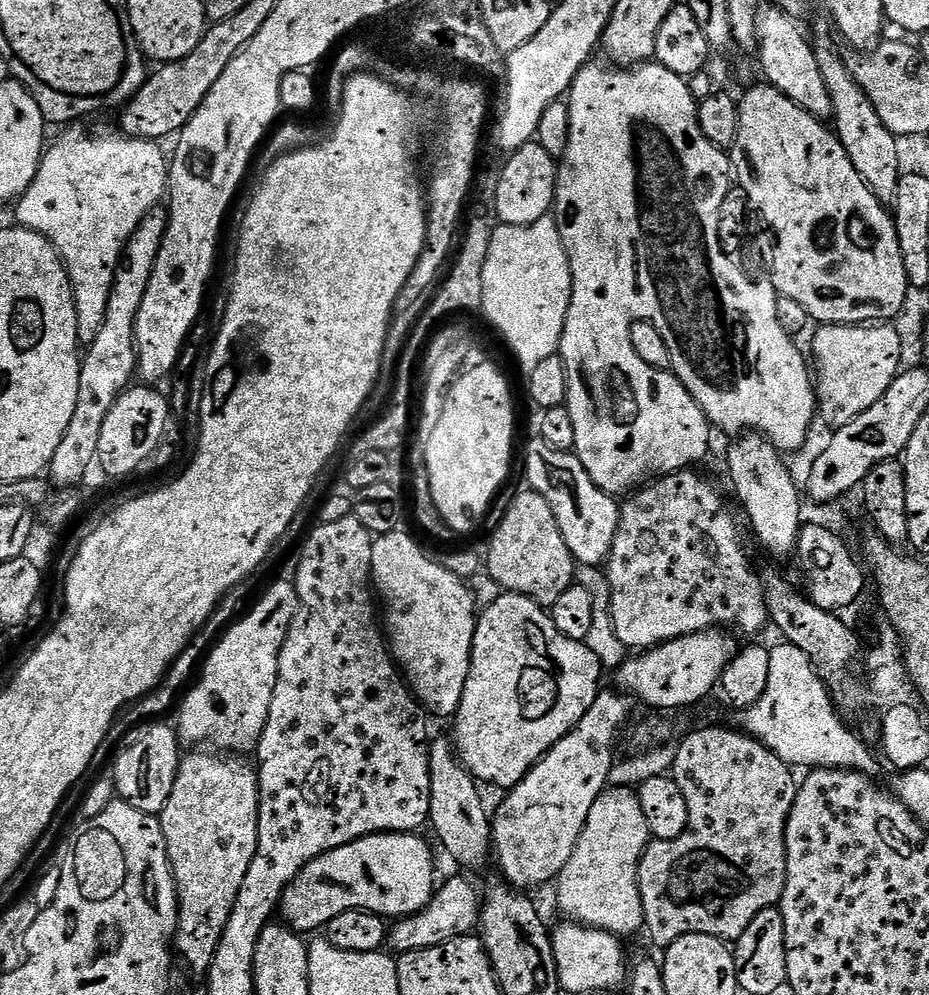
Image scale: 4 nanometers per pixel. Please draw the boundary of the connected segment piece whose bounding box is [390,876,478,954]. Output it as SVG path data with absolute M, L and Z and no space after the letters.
M452 876L444 885L437 887L432 900L421 912L413 916L397 919L390 928L390 944L403 954L438 946L442 942L454 939L455 936L467 936L478 922L478 888L460 876Z

